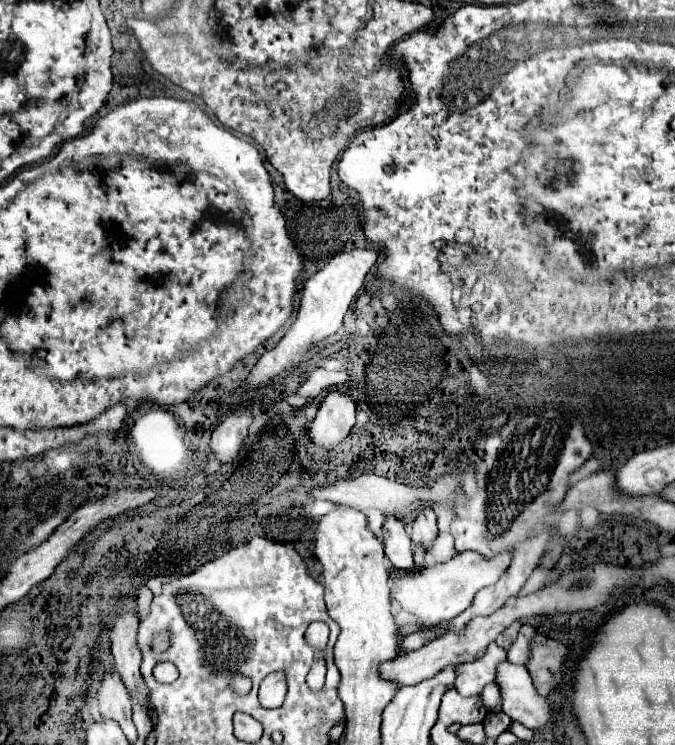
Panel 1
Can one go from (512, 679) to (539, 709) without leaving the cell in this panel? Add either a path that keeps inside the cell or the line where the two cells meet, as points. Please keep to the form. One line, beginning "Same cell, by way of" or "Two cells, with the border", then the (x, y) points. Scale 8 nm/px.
Same cell, by way of (526, 692)

